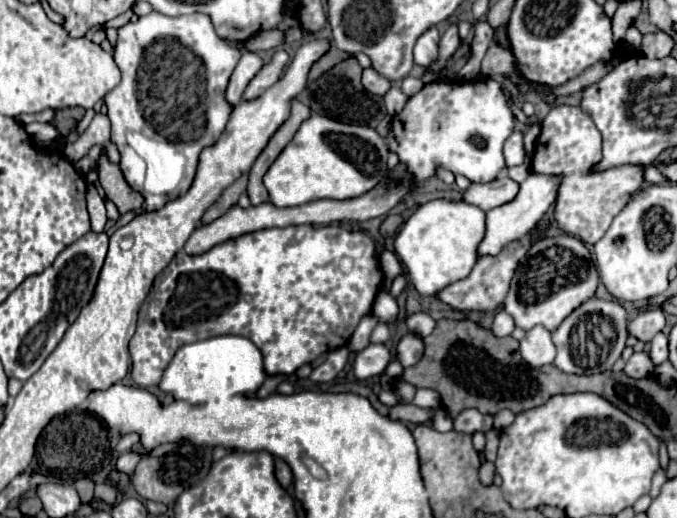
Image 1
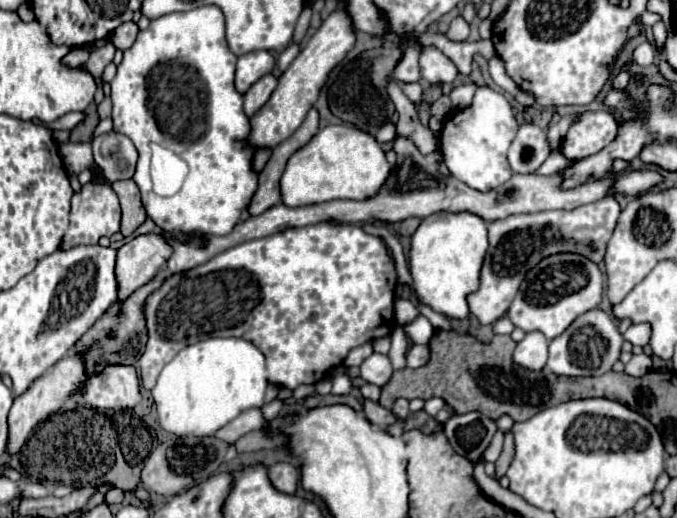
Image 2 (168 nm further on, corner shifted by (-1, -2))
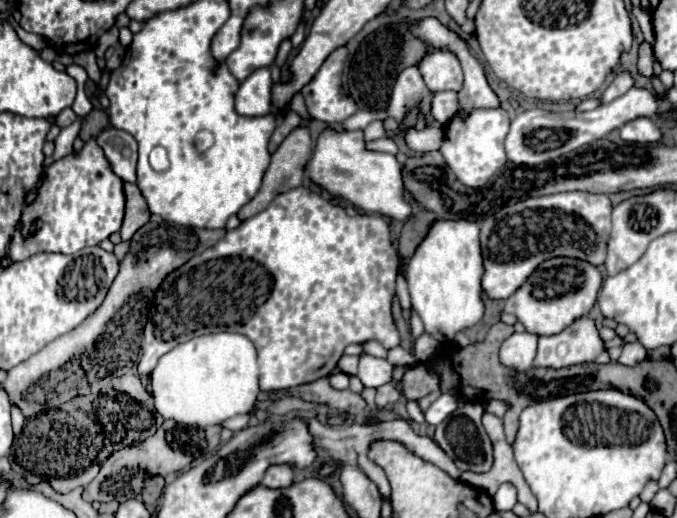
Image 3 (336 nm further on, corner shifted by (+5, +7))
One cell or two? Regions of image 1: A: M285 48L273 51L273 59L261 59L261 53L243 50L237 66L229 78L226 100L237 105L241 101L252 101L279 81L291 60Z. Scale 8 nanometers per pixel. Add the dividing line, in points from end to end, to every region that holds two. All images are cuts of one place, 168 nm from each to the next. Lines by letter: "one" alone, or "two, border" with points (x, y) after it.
A: two, border (266, 61), (244, 88), (241, 96), (242, 99)

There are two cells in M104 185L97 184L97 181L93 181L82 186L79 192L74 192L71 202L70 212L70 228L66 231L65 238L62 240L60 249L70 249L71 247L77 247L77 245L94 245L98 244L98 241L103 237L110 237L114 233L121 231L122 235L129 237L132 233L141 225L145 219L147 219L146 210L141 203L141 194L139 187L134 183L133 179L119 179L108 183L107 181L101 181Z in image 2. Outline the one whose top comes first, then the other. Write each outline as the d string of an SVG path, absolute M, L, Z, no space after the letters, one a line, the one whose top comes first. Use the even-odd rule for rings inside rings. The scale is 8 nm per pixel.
M119 179L110 183L121 205L121 223L119 231L129 237L147 219L146 210L141 203L139 187L133 179Z
M93 181L82 186L79 192L74 192L71 202L70 228L66 231L60 249L70 249L77 245L94 245L103 237L110 237L118 232L121 223L121 205L112 186L107 181L101 181L104 185Z

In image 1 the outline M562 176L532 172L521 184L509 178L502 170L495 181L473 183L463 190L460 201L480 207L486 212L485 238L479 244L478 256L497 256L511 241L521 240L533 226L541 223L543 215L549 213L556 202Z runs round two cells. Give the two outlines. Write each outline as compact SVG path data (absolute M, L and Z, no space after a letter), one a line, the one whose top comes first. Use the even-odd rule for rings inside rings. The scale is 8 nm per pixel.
M502 170L495 181L473 183L463 190L460 201L480 207L483 212L501 207L517 197L520 184L509 178L508 172Z
M532 172L520 184L517 197L513 198L513 201L486 212L486 233L485 238L479 244L478 256L497 256L505 245L511 241L521 240L533 226L541 223L543 221L541 217L547 213L547 209L549 209L549 213L553 209L562 178L558 175Z

